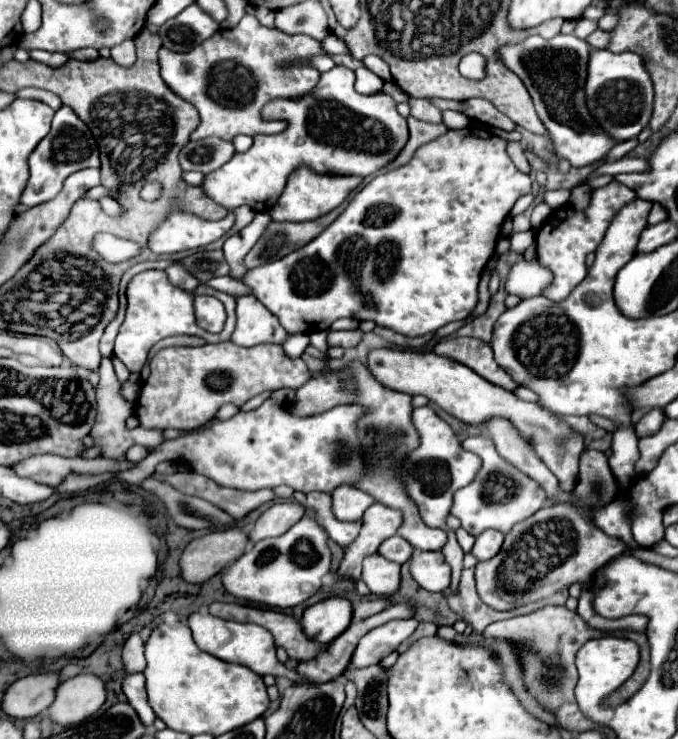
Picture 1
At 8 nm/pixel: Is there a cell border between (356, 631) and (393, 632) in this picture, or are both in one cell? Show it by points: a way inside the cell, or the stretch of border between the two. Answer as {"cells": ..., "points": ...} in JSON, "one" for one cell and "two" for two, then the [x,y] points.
{"cells":"two","points":[[351,667],[352,655],[360,639],[366,633],[369,633],[376,627],[388,624],[388,621],[393,621],[394,619],[413,618]]}

